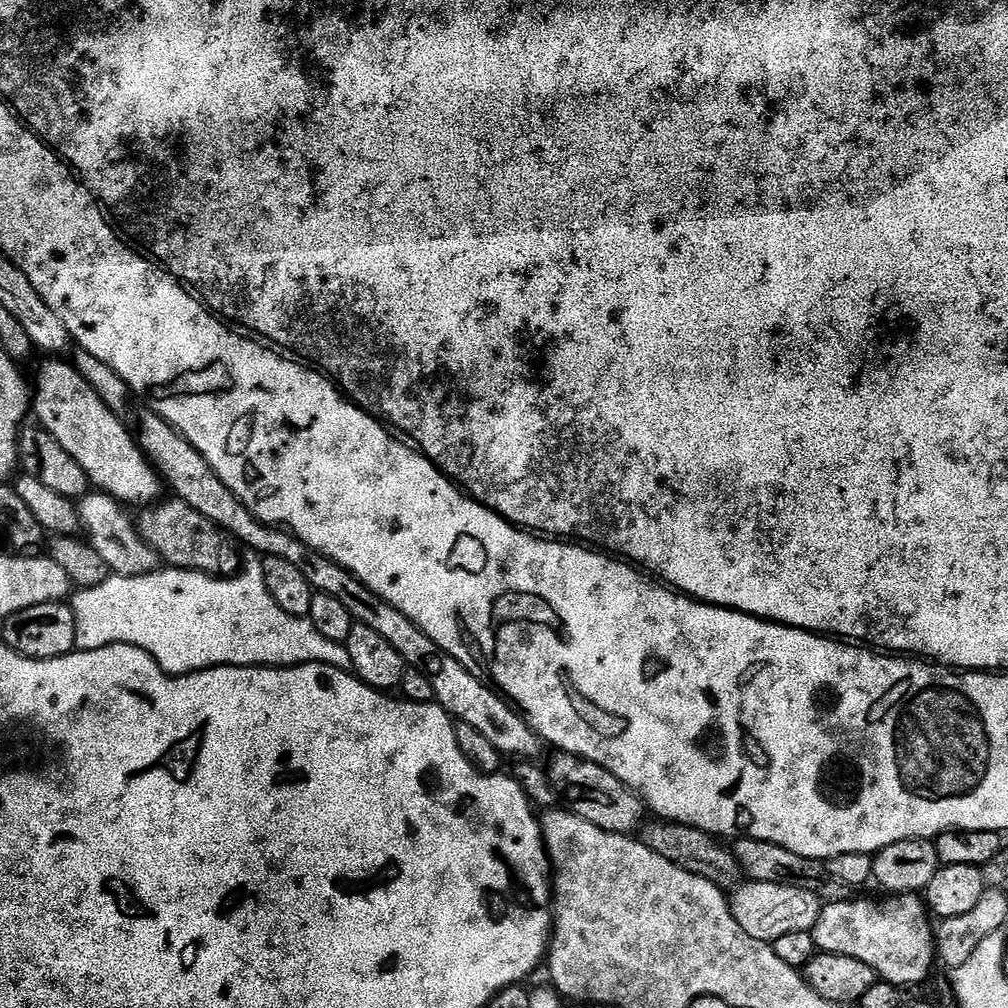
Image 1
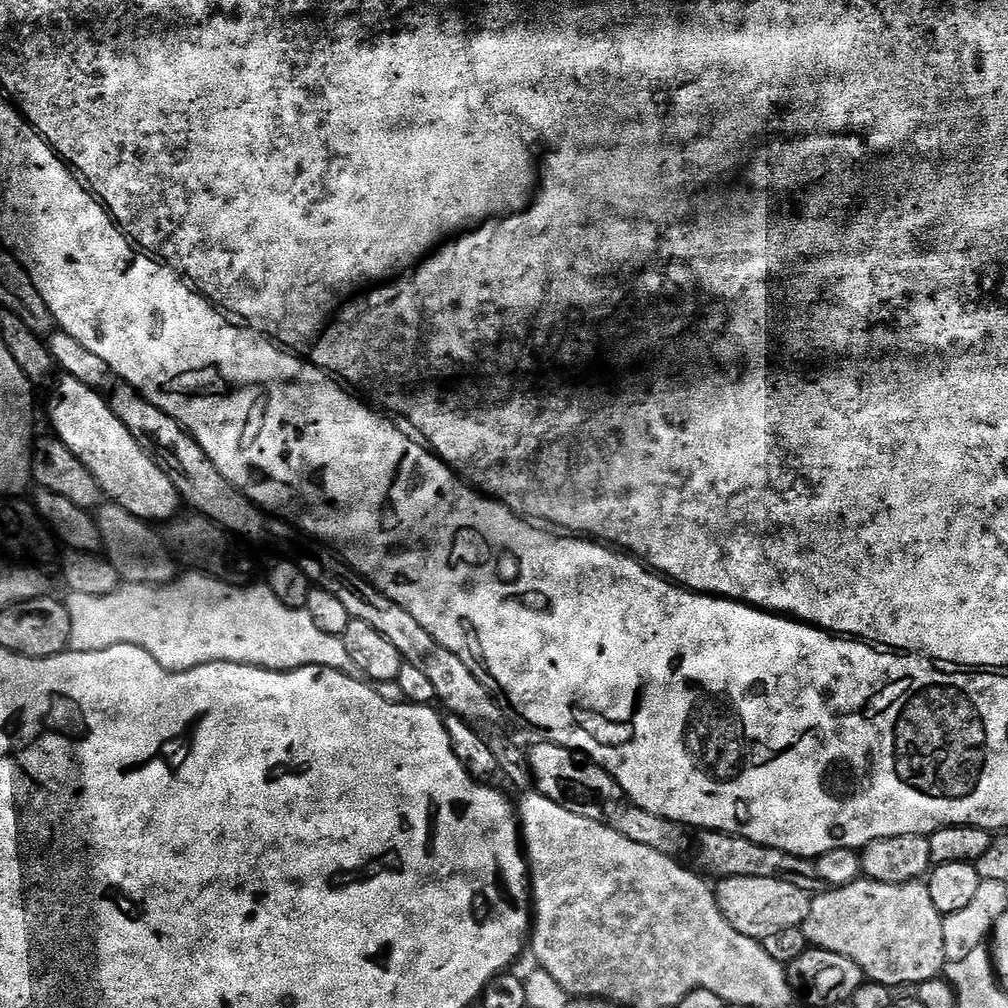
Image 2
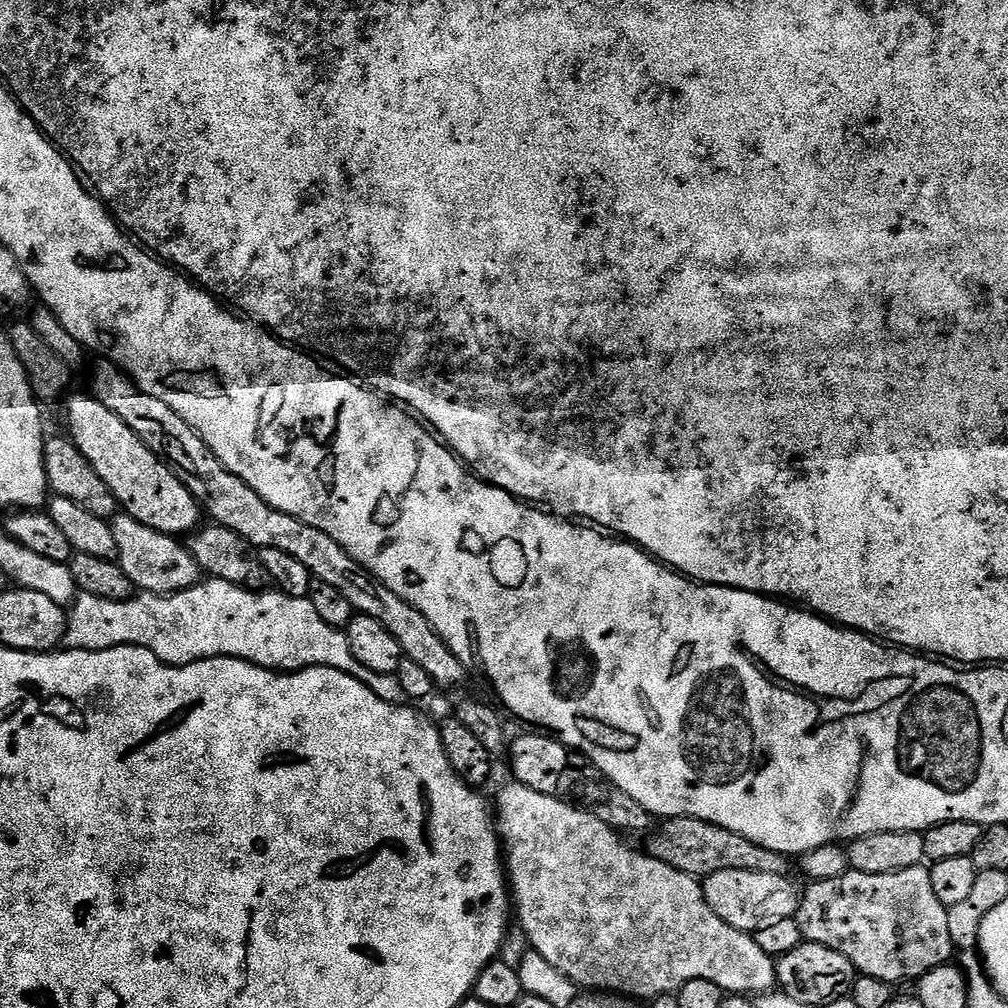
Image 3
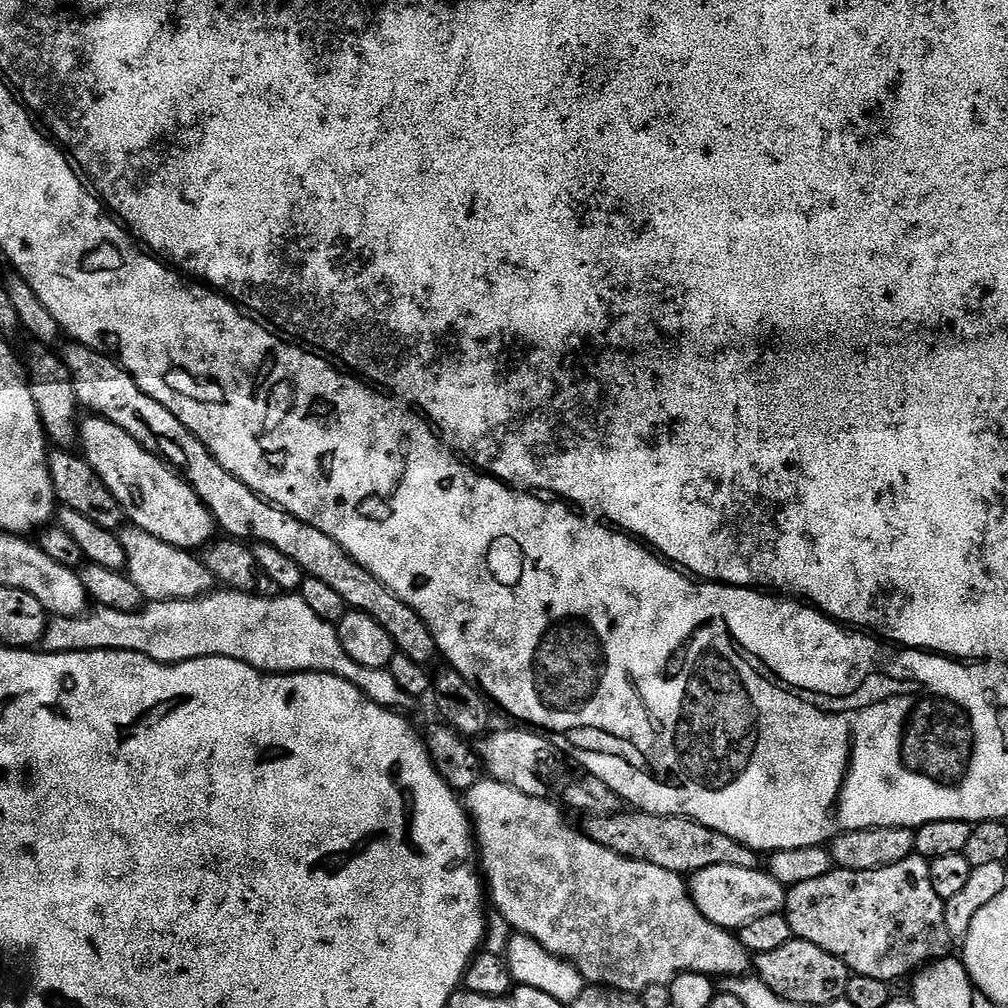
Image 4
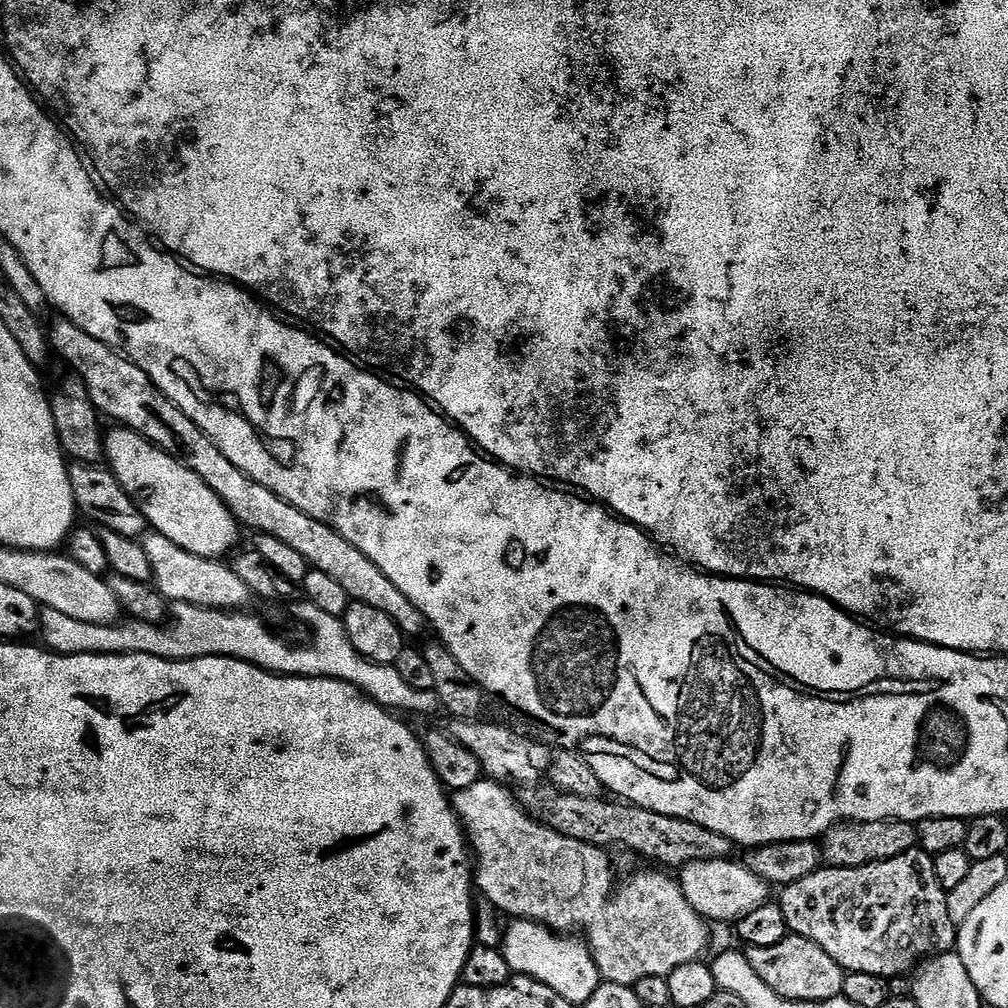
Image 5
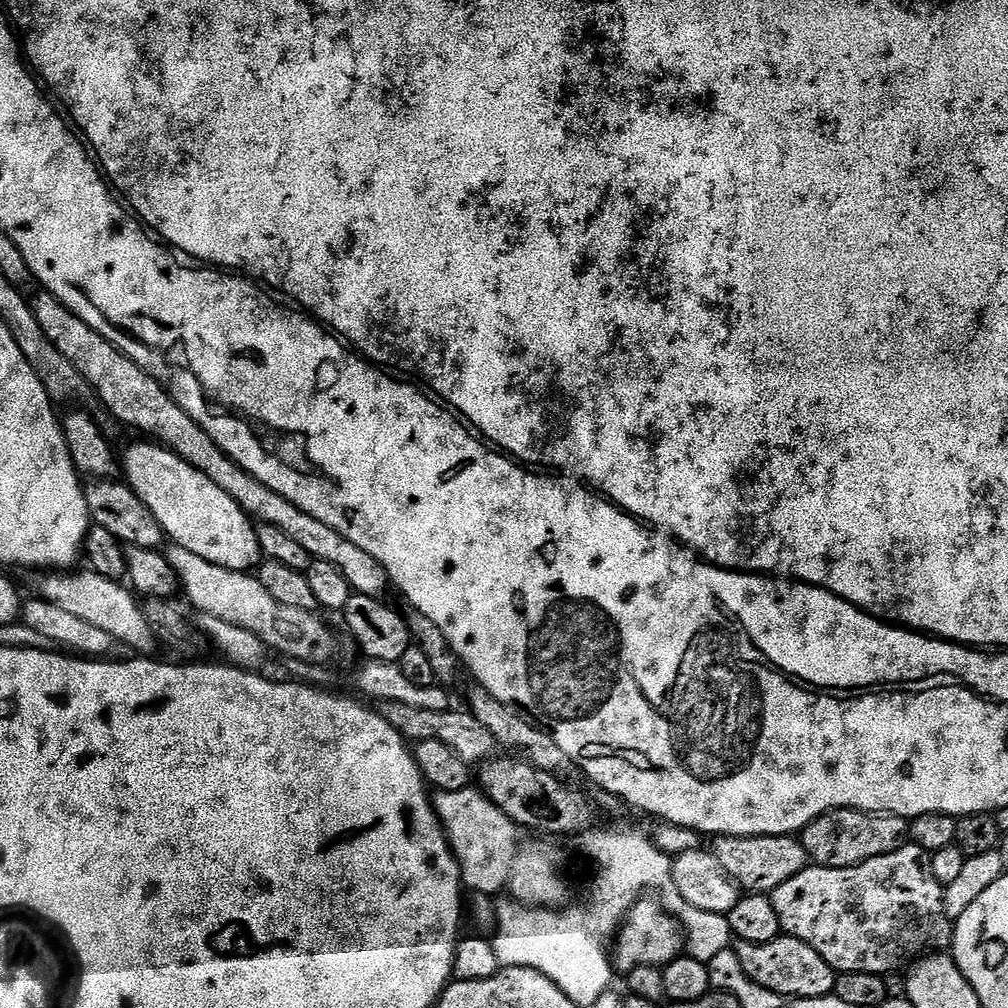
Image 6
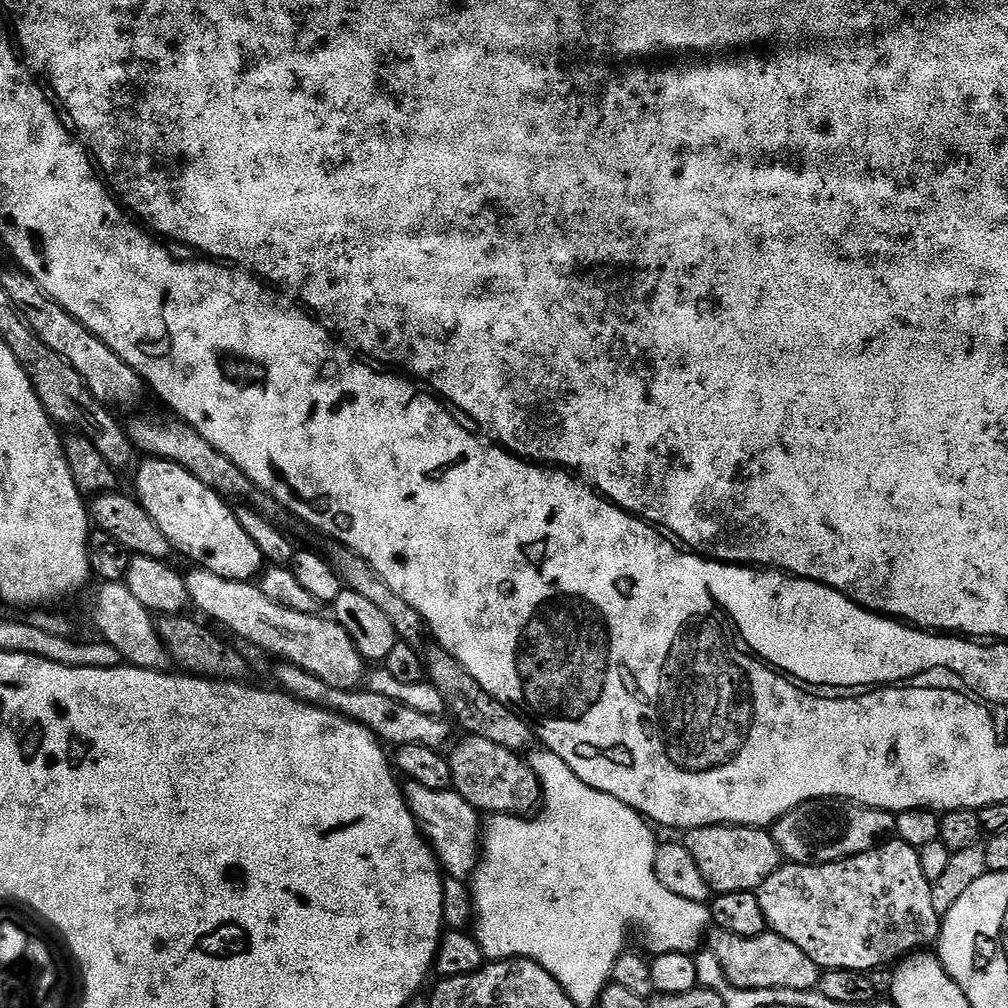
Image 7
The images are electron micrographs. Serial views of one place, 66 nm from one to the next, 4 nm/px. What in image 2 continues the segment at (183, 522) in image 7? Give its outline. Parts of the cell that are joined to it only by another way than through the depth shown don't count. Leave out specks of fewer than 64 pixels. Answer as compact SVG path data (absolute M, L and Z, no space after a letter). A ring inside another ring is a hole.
M61 375L49 402L51 431L94 474L98 486L111 503L122 506L145 522L168 522L181 511L182 501L174 482L161 470L156 459L122 426L111 403L97 389L78 382L78 378Z

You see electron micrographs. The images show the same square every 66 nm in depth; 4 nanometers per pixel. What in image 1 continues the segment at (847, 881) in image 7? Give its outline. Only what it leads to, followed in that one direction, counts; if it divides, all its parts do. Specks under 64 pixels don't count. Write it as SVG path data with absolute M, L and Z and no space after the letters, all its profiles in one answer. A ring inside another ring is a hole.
M896 894L885 904L876 900L833 900L825 903L818 914L818 922L811 930L812 937L820 952L842 954L846 958L858 958L874 970L883 983L896 986L918 983L923 985L932 972L932 963L937 963L936 934L930 913L921 897L916 894Z

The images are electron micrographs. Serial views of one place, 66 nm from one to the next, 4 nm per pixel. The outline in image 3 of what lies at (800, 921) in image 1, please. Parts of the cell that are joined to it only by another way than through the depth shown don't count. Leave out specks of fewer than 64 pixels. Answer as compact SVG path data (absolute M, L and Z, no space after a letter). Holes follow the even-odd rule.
M718 870L718 874L703 877L702 887L710 910L714 910L714 914L718 914L722 922L734 926L739 932L754 934L777 922L795 917L800 909L801 893L798 888L796 892L790 881L788 876L778 874L750 874L750 870Z

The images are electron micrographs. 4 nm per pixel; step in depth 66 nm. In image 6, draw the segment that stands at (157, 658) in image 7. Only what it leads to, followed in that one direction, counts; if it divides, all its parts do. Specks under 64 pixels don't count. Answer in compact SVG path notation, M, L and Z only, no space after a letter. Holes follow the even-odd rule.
M52 570L41 575L44 577L40 580L39 599L54 602L62 606L62 610L98 626L98 630L106 630L106 634L110 634L117 645L125 644L136 651L133 653L155 653L152 651L158 648L158 641L150 630L150 622L146 622L141 601L123 583L99 576L91 570L76 571Z

